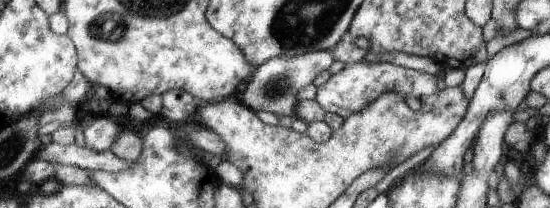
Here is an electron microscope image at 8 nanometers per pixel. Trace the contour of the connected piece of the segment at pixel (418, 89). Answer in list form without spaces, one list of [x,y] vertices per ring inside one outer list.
[[[384,61],[360,62],[347,66],[343,70],[323,76],[317,83],[315,100],[326,110],[336,112],[344,119],[371,104],[385,93],[400,93],[413,110],[424,109],[433,94],[438,92],[437,75],[408,69]]]

